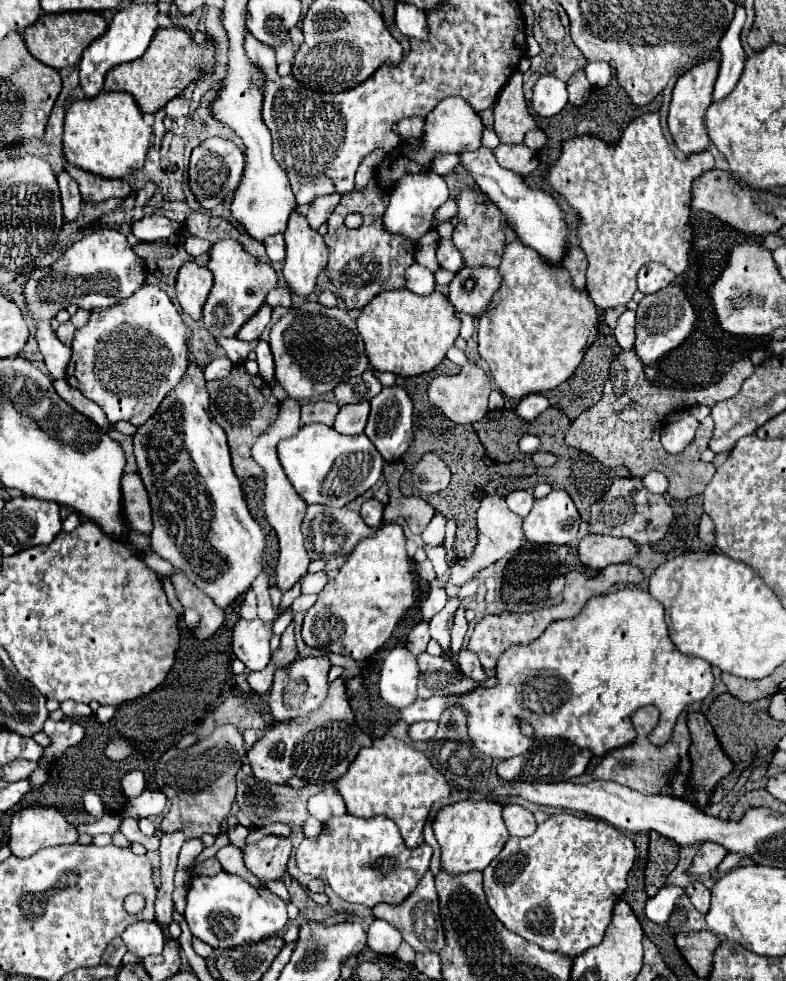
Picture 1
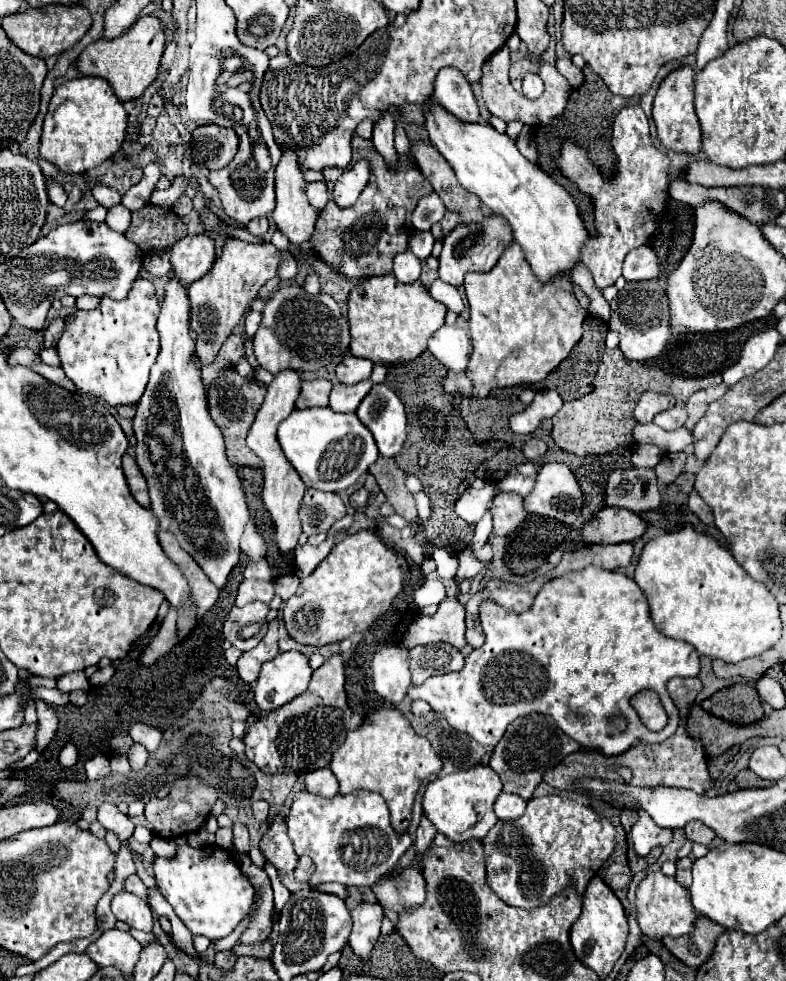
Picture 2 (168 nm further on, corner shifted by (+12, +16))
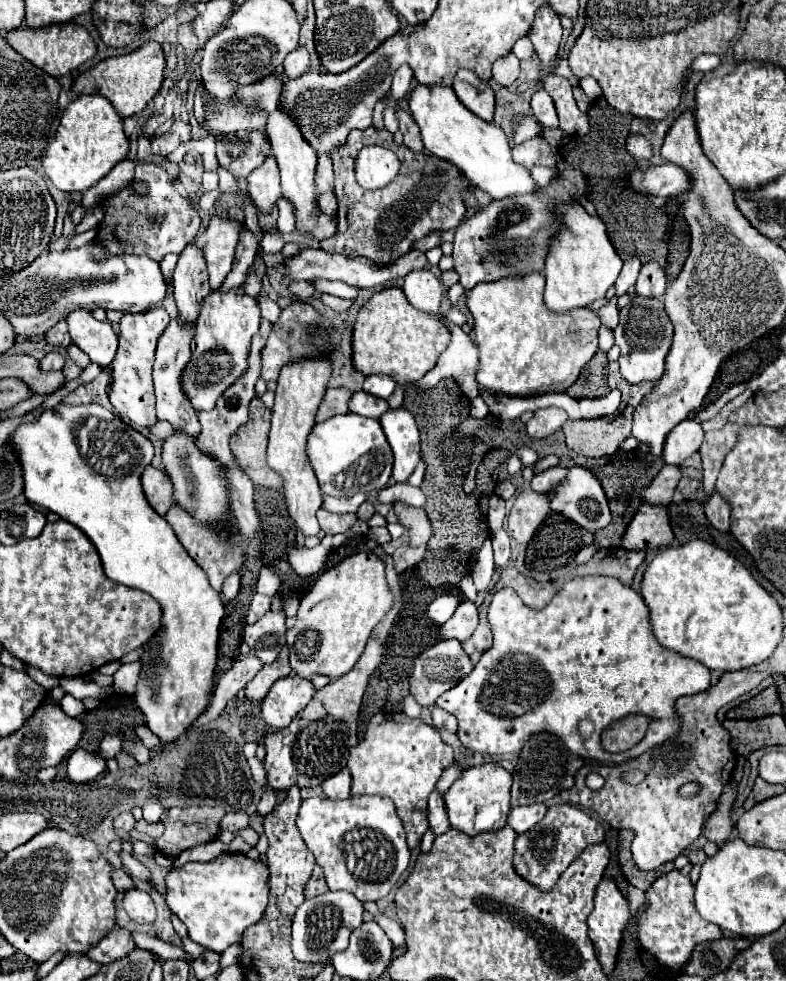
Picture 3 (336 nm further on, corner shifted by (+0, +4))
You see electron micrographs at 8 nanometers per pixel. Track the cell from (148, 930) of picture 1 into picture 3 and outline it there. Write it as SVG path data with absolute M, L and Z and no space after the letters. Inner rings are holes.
M138 888L124 892L124 910L138 924L152 924L156 918L156 908L150 894Z

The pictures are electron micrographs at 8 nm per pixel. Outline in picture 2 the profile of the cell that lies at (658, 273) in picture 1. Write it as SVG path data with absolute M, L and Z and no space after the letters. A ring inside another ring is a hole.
M640 246L628 252L624 260L624 278L626 280L650 280L660 276L658 254L650 246Z

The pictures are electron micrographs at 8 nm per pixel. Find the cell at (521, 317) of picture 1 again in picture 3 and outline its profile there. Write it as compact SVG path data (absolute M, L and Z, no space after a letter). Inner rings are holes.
M542 274L476 284L466 292L466 306L474 318L474 336L480 350L476 372L480 388L506 396L564 392L598 352L598 314L586 308L554 314L546 308L542 292Z

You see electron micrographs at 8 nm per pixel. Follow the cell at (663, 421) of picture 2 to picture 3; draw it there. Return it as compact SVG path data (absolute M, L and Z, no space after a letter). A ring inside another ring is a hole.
M694 420L680 422L666 438L662 460L666 464L682 464L690 454L698 452L704 440L704 430Z

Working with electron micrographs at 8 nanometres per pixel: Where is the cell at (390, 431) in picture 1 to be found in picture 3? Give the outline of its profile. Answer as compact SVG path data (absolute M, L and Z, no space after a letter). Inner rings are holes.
M406 408L388 410L380 424L394 452L394 482L406 482L420 462L420 434L414 416Z

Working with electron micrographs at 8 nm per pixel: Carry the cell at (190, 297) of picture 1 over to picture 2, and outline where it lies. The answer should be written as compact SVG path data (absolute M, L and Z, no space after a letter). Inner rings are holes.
M208 234L186 236L178 240L170 250L172 274L176 280L180 280L180 286L184 288L202 278L212 268L214 260L214 242L212 238L208 238Z

